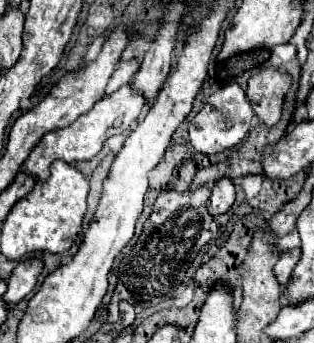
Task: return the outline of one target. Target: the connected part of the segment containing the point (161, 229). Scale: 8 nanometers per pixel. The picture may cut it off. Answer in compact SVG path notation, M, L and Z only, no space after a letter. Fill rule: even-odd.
M209 187L195 191L165 191L157 197L151 217L145 221L143 231L135 245L121 251L117 265L117 287L109 303L109 321L117 321L119 301L129 301L139 311L173 301L187 283L187 269L199 251L217 235L217 225L207 211Z

